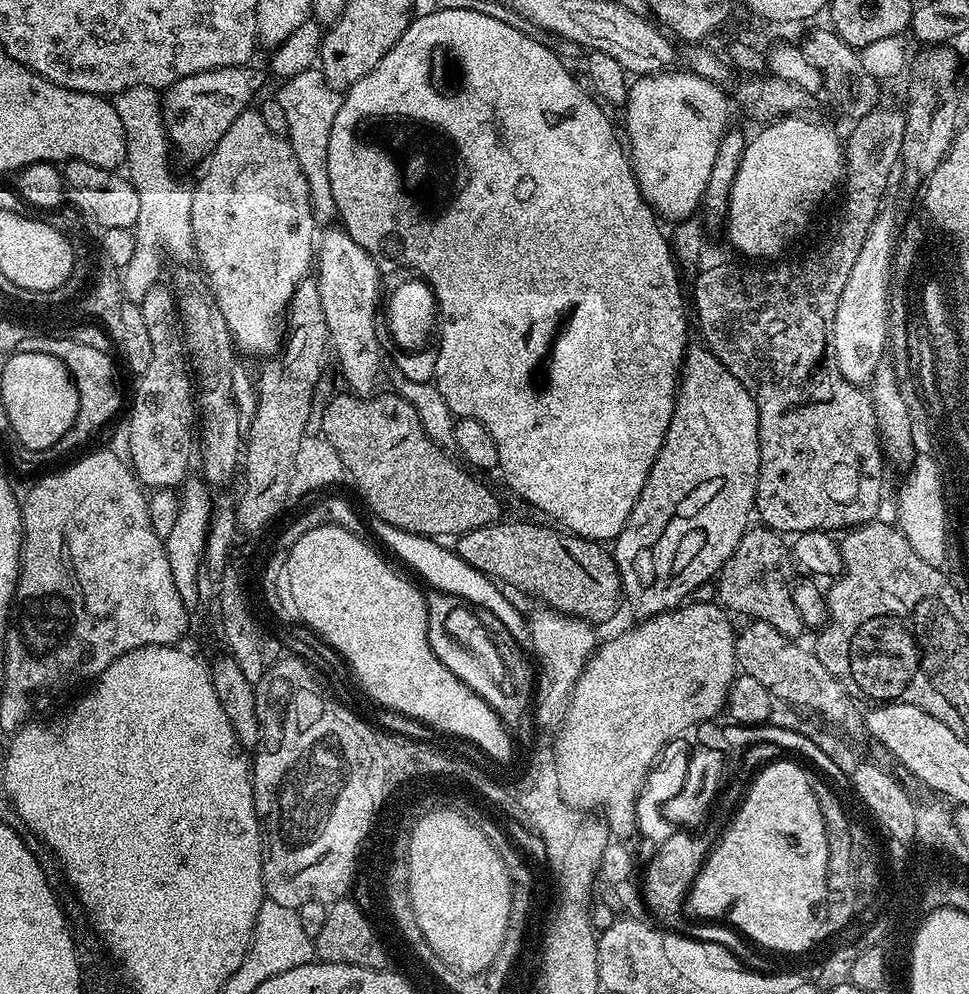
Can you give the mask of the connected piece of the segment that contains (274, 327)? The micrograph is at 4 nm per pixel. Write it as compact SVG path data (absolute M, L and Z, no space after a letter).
M246 110L242 114L238 114L238 118L234 118L234 122L230 122L230 130L226 130L226 134L222 134L216 148L207 157L207 164L208 169L201 174L200 181L192 188L192 237L196 243L195 259L200 260L199 267L206 277L209 288L212 289L218 308L222 310L235 347L241 353L242 351L275 353L282 343L282 321L285 319L288 304L292 301L294 290L314 268L314 237L318 232L318 225L312 213L310 187L306 182L306 174L302 172L298 158L295 157L288 140L272 134L260 117L259 111L256 110Z

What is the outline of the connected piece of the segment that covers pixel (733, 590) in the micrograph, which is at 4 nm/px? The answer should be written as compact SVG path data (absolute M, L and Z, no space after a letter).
M763 526L749 527L744 533L742 542L734 546L734 554L719 570L715 581L715 595L719 603L729 613L761 620L783 636L799 637L799 632L805 631L802 618L798 618L798 609L794 607L792 597L793 565L790 563L790 548L781 533L773 532L771 528Z

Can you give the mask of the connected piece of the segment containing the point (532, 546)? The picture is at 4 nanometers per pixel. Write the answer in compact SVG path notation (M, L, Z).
M516 520L513 524L497 522L487 524L478 530L470 530L455 537L454 549L458 555L469 563L476 571L480 571L492 581L501 585L509 584L520 592L533 592L541 596L543 603L555 612L564 612L568 616L576 616L600 626L603 620L608 620L616 612L616 607L622 604L622 589L620 587L620 571L616 565L615 555L608 552L603 543L586 540L582 536L574 536L559 527L547 528L544 524L527 524L524 520Z

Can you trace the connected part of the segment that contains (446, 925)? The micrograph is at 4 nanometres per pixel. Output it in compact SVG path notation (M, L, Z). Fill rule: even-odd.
M459 811L456 816L452 814L429 816L414 831L410 842L413 845L413 849L408 852L407 858L409 866L409 896L413 906L414 916L417 918L418 926L422 928L422 934L425 935L426 941L430 942L430 947L434 950L434 953L438 954L438 957L442 958L443 962L446 962L457 973L485 973L487 968L494 962L494 956L498 954L498 948L503 944L503 936L511 914L512 884L502 858L495 852L495 846L488 839L479 835L479 832L477 832L477 824L471 819L468 821L467 815L463 811Z

